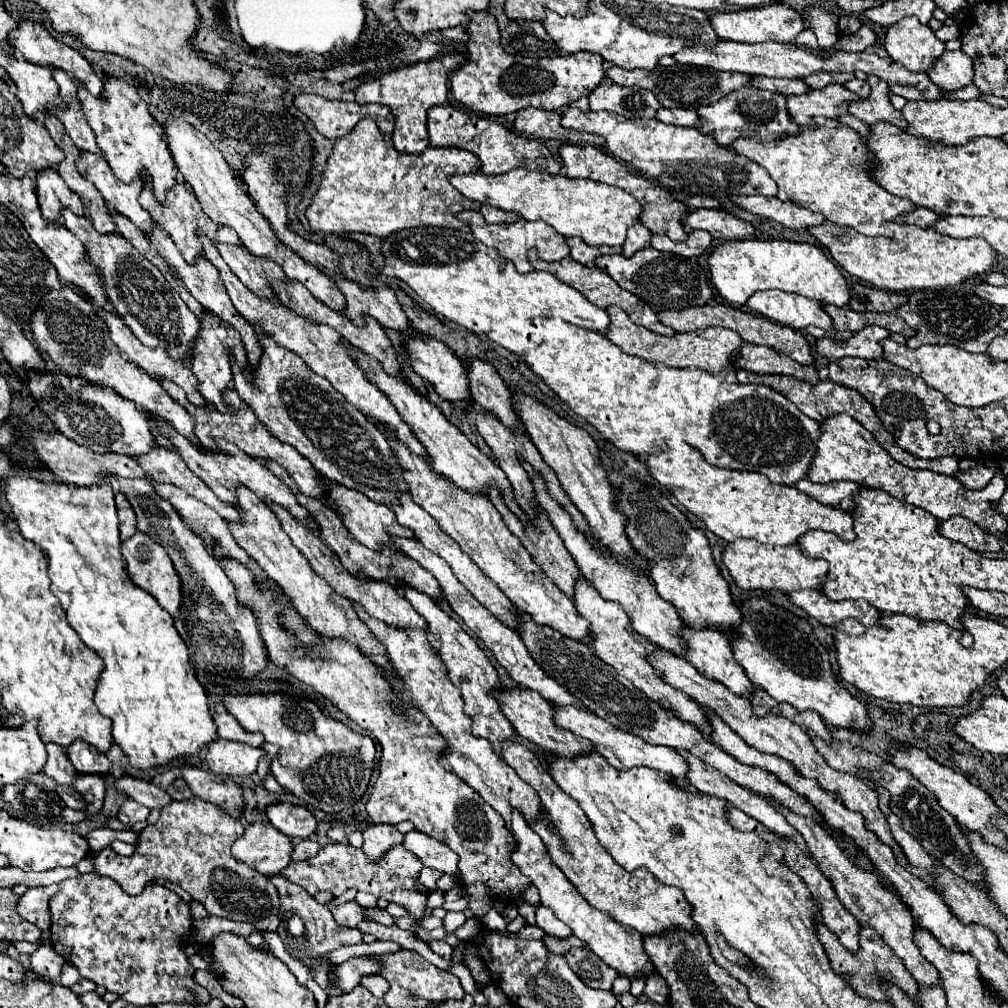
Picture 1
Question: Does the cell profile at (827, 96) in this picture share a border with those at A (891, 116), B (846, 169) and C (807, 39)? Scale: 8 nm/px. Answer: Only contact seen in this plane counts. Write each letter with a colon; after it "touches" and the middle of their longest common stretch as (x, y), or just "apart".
A: touches (849, 104)
B: touches (814, 121)
C: apart

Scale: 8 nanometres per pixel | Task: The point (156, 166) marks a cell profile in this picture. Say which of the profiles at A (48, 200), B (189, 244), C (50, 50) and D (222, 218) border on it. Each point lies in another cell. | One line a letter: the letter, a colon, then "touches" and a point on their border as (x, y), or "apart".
A: apart
B: touches (155, 196)
C: touches (91, 94)
D: touches (169, 150)

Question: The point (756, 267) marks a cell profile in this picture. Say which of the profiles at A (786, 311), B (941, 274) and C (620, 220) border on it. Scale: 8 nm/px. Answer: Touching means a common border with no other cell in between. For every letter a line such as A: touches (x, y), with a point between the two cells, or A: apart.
A: touches (784, 291)
B: touches (835, 263)
C: apart

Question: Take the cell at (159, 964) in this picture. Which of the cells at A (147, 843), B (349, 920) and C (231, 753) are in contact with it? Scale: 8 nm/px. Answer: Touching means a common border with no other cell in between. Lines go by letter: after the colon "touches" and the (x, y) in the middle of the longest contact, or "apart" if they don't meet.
A: touches (119, 884)
B: apart
C: apart

